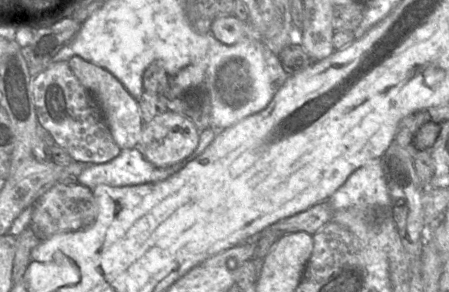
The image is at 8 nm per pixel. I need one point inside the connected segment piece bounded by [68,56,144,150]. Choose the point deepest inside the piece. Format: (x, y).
(120, 109)

